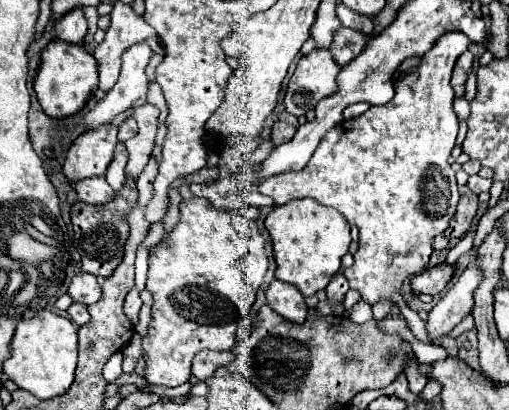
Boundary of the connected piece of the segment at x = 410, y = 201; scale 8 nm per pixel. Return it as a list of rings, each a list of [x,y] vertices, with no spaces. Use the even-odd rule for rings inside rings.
[[[444,34],[438,42],[420,58],[416,72],[394,82],[394,98],[384,106],[372,106],[356,120],[340,122],[328,134],[322,136],[310,162],[300,172],[278,174],[262,182],[260,194],[270,196],[276,204],[286,204],[296,198],[312,198],[318,204],[338,210],[346,222],[358,226],[358,252],[354,254],[354,266],[344,270],[344,276],[352,290],[360,294],[362,302],[374,306],[378,300],[390,300],[399,307],[414,336],[428,342],[426,323],[418,313],[411,310],[400,294],[406,278],[420,274],[432,254],[432,240],[450,226],[450,218],[456,214],[458,188],[454,170],[448,164],[450,152],[456,146],[458,118],[452,110],[454,90],[450,86],[450,74],[454,62],[468,50],[470,40],[466,34]]]

